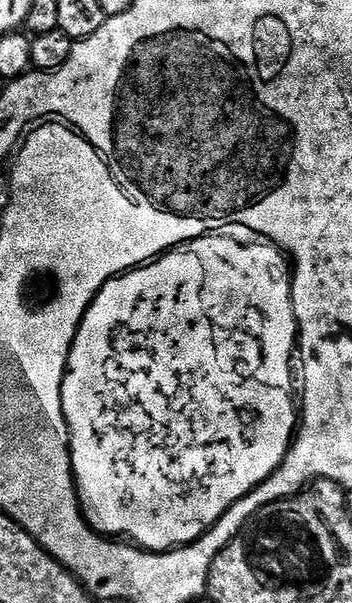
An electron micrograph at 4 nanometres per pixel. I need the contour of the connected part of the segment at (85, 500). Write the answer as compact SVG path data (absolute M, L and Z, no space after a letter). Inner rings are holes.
M225 221L218 228L212 228L208 233L199 233L198 236L189 236L189 248L187 250L177 250L161 256L161 262L153 264L143 264L139 268L133 268L125 274L123 268L111 273L109 276L109 286L101 293L99 304L93 306L93 312L89 314L85 322L85 334L83 334L83 348L81 348L81 336L77 336L77 348L73 354L73 374L69 382L63 382L67 387L65 402L67 402L67 414L69 414L69 478L72 481L72 491L77 494L76 511L79 511L81 522L84 523L88 531L96 534L101 542L106 542L125 550L138 550L146 556L156 556L156 554L167 554L176 552L182 548L190 548L196 540L206 536L214 528L215 523L222 518L239 500L244 500L254 488L260 488L268 478L275 475L275 472L285 462L287 453L293 447L293 441L297 436L297 429L301 423L301 408L297 403L303 398L303 370L305 368L304 350L302 349L302 327L301 317L298 316L297 305L293 303L294 291L298 288L299 264L297 258L290 253L286 245L279 243L273 236L268 236L267 232L251 230L249 226L242 225L241 222Z

